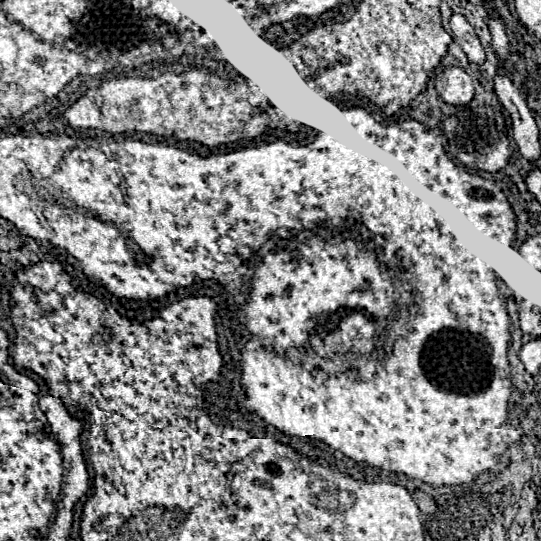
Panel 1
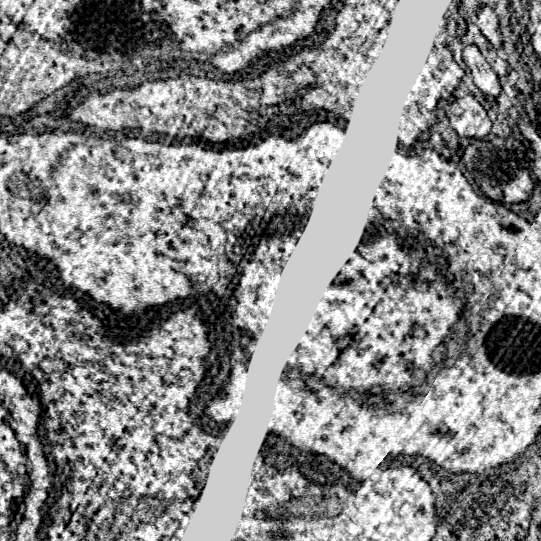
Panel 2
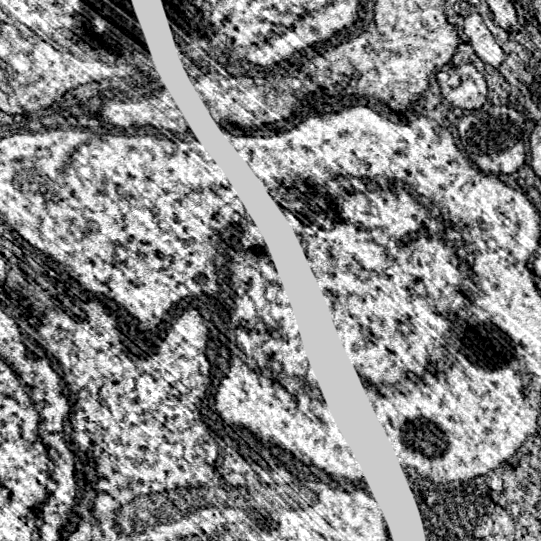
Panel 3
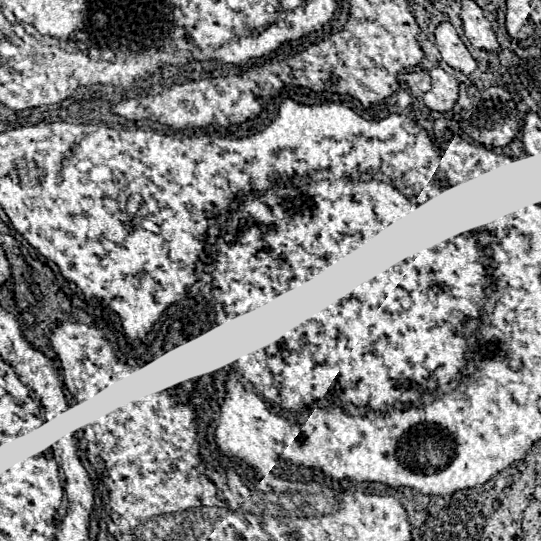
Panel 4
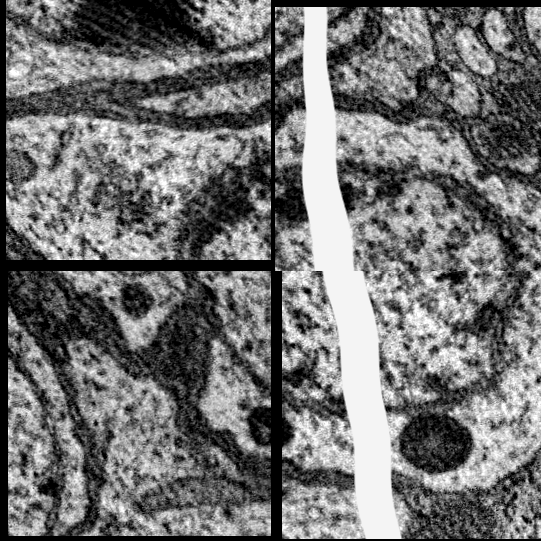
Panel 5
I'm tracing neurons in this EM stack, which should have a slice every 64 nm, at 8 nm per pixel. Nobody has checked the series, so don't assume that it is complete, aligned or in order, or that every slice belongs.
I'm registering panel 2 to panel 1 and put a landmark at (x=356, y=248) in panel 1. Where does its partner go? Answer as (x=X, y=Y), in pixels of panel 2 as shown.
(x=391, y=272)

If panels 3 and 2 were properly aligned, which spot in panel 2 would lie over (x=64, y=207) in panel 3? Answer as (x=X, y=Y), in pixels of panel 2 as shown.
(x=49, y=209)

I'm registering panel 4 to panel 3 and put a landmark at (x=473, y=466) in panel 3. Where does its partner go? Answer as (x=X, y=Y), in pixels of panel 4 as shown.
(x=478, y=469)

